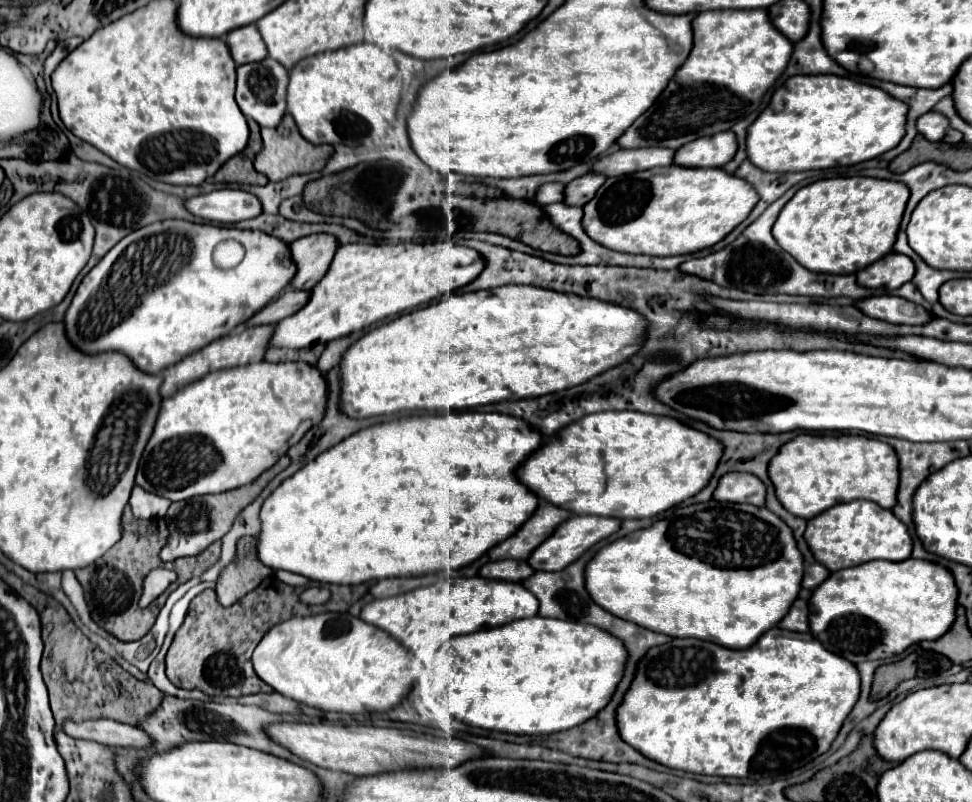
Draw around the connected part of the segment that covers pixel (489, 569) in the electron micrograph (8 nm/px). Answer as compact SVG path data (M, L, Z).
M499 560L485 564L479 574L483 578L495 578L495 580L507 580L507 582L523 582L529 578L529 574L535 574L535 570L525 560Z

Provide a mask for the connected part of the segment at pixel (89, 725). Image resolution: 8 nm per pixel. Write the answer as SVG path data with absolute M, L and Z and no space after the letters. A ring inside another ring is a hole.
M87 720L81 724L65 722L63 732L67 732L73 738L91 740L103 746L123 746L123 748L149 748L153 744L153 738L145 734L137 726L113 722L113 720Z

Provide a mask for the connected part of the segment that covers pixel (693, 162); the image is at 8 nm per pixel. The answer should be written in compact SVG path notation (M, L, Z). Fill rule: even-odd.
M733 130L713 134L713 138L697 138L677 150L673 164L685 168L723 168L737 152L737 136Z

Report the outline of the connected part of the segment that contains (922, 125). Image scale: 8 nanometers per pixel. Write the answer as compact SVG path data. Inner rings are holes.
M929 110L929 114L923 114L917 120L917 130L931 142L943 140L947 128L949 128L949 120L943 114L935 112L935 110Z

